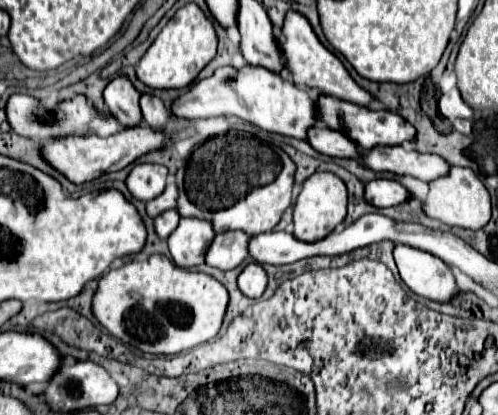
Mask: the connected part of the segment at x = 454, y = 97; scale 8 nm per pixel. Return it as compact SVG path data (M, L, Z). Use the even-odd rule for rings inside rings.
M456 87L450 89L450 91L444 91L444 93L440 95L440 99L438 99L438 109L440 109L440 113L442 113L446 119L450 119L450 121L454 121L454 119L458 119L458 117L464 117L464 119L470 119L470 117L472 117L472 109L462 101L460 91L456 89Z

